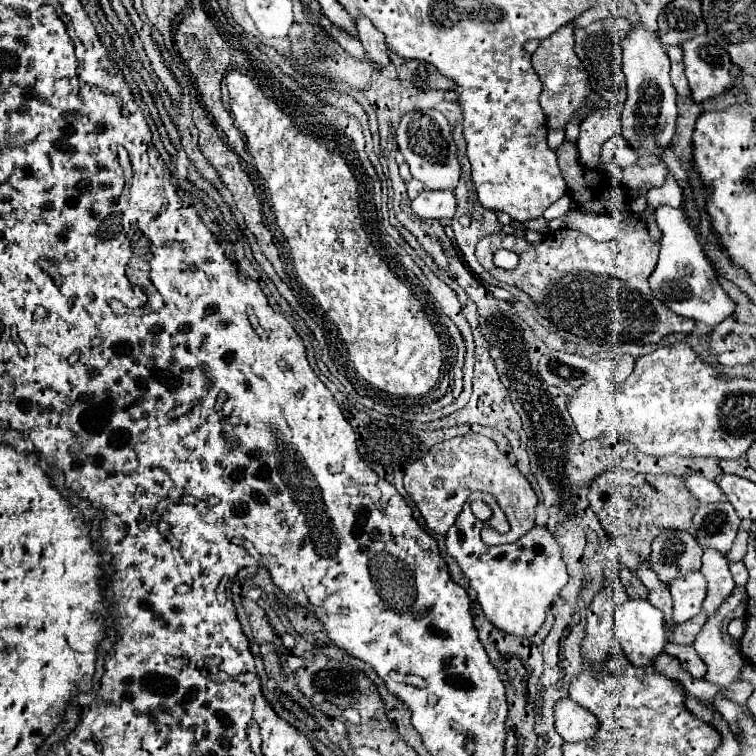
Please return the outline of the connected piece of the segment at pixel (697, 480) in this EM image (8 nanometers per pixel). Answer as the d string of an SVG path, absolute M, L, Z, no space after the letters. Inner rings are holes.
M698 473L688 475L684 481L686 481L688 491L696 499L700 499L702 503L718 503L722 499L722 489L714 481L710 481L710 479L706 479L706 477L698 475Z

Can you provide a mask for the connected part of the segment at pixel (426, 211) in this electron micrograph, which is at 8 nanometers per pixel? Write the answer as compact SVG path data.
M424 189L416 199L412 199L412 211L422 219L452 219L456 213L454 191Z

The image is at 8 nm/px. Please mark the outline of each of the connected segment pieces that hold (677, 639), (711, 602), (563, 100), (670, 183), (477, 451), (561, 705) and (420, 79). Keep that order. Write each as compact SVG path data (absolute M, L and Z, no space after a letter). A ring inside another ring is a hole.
M698 613L696 617L688 619L686 623L674 627L672 633L668 635L668 641L670 643L680 643L680 645L692 645L694 639L696 639L696 635L700 633L704 621L706 621L706 615L704 613Z
M704 549L700 571L704 573L704 577L708 581L708 593L706 593L702 609L712 613L724 601L726 593L736 587L736 583L730 575L726 557L722 553L716 553L714 549Z
M574 23L562 25L554 35L544 39L540 47L532 53L532 65L542 81L542 95L540 105L546 113L548 129L566 127L566 123L576 115L582 113L582 117L588 117L592 107L586 105L586 97L590 95L590 83L588 73L582 67L578 55L574 53Z
M668 173L664 185L658 187L658 189L652 189L646 199L648 199L648 207L650 209L663 205L680 208L683 201L683 190L680 189L676 177L674 177L672 173ZM674 189L676 189L676 191L674 191Z
M462 435L430 449L428 455L414 461L404 475L404 487L420 509L428 529L446 535L472 491L492 493L510 521L510 531L500 535L491 526L484 526L481 539L488 546L503 545L520 539L534 525L534 507L538 497L528 479L502 455L496 443L484 435Z
M562 697L554 707L554 727L564 741L578 743L592 739L598 731L598 721L584 707L576 705L570 697Z
M390 53L390 61L396 67L398 79L410 81L416 89L420 91L430 91L430 89L440 89L440 91L454 91L456 83L446 79L434 65L426 61L406 61L400 59L398 55Z

